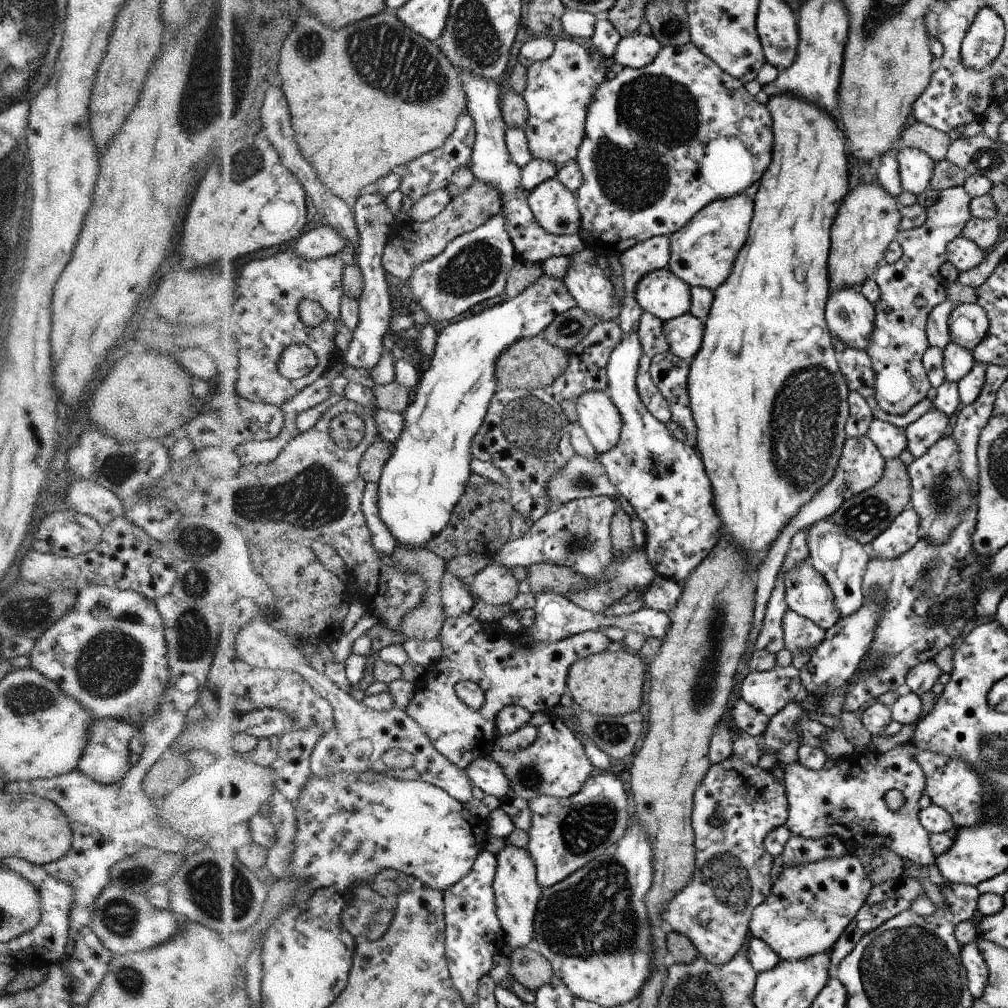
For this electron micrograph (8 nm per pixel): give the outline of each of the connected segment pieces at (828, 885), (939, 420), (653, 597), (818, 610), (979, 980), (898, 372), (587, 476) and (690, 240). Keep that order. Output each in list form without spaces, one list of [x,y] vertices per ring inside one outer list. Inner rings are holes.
[[[852,850],[842,858],[826,858],[800,866],[782,864],[769,898],[758,905],[750,918],[750,934],[767,942],[781,960],[804,960],[833,950],[844,928],[864,906],[874,883]]]
[[[936,407],[930,408],[926,414],[905,428],[908,432],[909,451],[915,458],[922,456],[932,444],[945,436],[948,424],[950,424],[949,416],[936,410]]]
[[[658,575],[652,580],[652,586],[643,592],[644,608],[658,610],[658,612],[670,612],[676,608],[676,602],[682,594],[681,584]]]
[[[809,559],[788,570],[784,578],[784,600],[790,610],[818,623],[822,630],[832,629],[841,620],[830,584]]]
[[[977,940],[965,944],[961,951],[961,959],[968,971],[969,990],[974,990],[974,998],[980,998],[986,989],[986,982],[989,982],[989,966]]]
[[[963,186],[942,189],[935,203],[925,209],[926,220],[922,226],[897,234],[902,256],[894,263],[877,268],[875,281],[881,297],[873,303],[877,320],[870,346],[865,350],[875,372],[876,402],[882,410],[896,416],[908,413],[918,402],[930,398],[930,390],[934,390],[924,366],[924,355],[932,347],[926,334],[928,315],[947,300],[946,288],[950,282],[942,270],[946,270],[946,262],[950,262],[950,242],[964,232],[973,217],[972,196]]]
[[[577,453],[546,484],[546,496],[550,498],[552,508],[562,506],[571,500],[602,495],[613,497],[612,494],[616,494],[616,490],[612,488],[612,483],[598,457],[586,460]]]
[[[742,193],[711,202],[705,207],[706,210],[702,210],[702,214],[698,214],[698,218],[694,218],[686,230],[669,235],[672,240],[672,260],[668,268],[692,288],[704,287],[713,291],[725,284],[733,272],[736,254],[748,240],[754,200]]]

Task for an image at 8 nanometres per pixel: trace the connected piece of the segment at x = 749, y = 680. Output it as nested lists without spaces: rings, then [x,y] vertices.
[[[774,665],[772,670],[750,671],[740,686],[741,698],[770,718],[802,693],[800,672],[794,665]]]

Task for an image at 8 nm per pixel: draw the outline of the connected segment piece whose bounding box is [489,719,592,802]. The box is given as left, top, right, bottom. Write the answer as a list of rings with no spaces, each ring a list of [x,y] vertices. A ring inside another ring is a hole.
[[[555,719],[538,727],[536,742],[526,750],[514,752],[493,747],[489,753],[503,767],[506,778],[510,780],[510,797],[520,796],[526,802],[543,795],[558,798],[573,797],[574,794],[581,792],[585,782],[591,777],[592,764],[584,754],[582,741],[568,726]]]

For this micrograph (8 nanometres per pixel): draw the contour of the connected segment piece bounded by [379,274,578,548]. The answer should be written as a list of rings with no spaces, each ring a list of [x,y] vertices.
[[[543,274],[516,298],[507,298],[502,304],[464,318],[440,331],[436,354],[426,366],[414,402],[405,410],[406,430],[394,446],[394,456],[386,465],[380,483],[380,512],[384,522],[398,538],[398,546],[426,548],[438,534],[442,534],[466,496],[472,472],[473,438],[485,422],[494,393],[498,391],[497,361],[500,354],[520,338],[540,335],[559,314],[578,307],[563,279]]]

